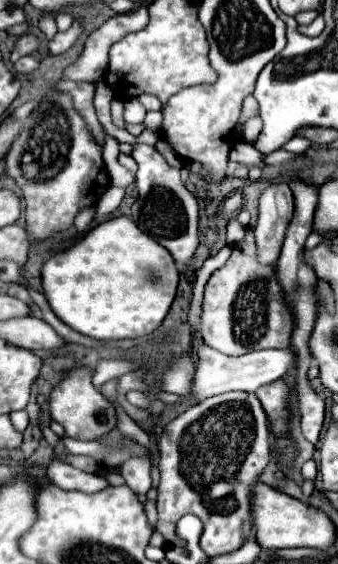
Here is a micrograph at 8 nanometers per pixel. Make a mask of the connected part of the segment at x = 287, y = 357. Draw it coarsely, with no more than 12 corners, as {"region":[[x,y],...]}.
{"region":[[197,348],[189,396],[255,392],[297,368],[297,354],[257,350],[225,356]]}

